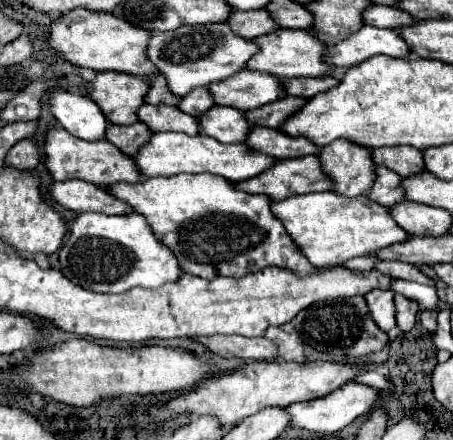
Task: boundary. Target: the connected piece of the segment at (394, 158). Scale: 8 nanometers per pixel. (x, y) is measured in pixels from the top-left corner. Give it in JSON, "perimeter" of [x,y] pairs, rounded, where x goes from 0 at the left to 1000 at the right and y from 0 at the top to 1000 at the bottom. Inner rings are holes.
{"perimeter":[[[865,332],[865,336],[834,336],[821,345],[821,368],[834,377],[852,377],[857,386],[905,400],[932,391],[932,345],[914,332]]]}

